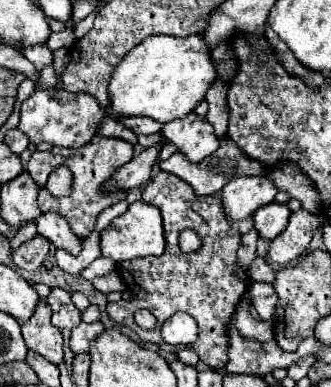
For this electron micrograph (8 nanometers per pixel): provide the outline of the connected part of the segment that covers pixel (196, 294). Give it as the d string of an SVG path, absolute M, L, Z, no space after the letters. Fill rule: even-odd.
M161 170L155 178L149 180L149 184L143 188L143 200L161 210L167 246L161 256L147 256L147 258L125 260L117 264L117 272L131 290L133 300L131 304L108 303L107 314L115 324L127 326L133 332L137 332L141 340L155 342L165 352L179 352L181 346L171 346L163 342L161 326L175 312L187 312L199 324L199 338L187 348L195 350L199 360L205 362L207 366L221 370L227 362L227 346L229 346L225 340L225 326L229 324L229 318L237 302L243 298L249 286L247 270L237 264L237 256L235 256L241 242L241 234L225 218L219 196L197 196L187 182L183 182L181 178L169 172ZM183 230L193 230L201 234L203 244L199 250L189 254L179 250L179 234ZM141 308L149 310L157 318L155 330L143 332L135 324L133 312Z

